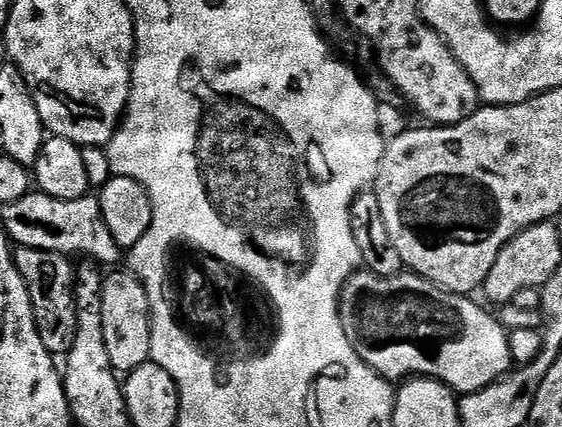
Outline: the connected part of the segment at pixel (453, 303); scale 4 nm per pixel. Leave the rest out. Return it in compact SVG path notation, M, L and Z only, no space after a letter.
M358 270L344 283L340 291L340 321L350 346L354 346L354 350L362 358L362 362L366 362L366 366L370 366L383 380L403 382L409 378L427 378L429 380L440 380L456 394L477 392L486 386L490 386L500 377L508 375L513 367L513 362L510 354L510 342L508 341L509 329L502 327L499 319L493 313L491 316L487 312L487 310L489 311L487 307L484 307L485 309L479 308L472 299L473 297L468 294L447 292L445 288L440 288L437 284L430 283L429 280L417 276L411 270L399 272L397 276L379 276L367 270Z

